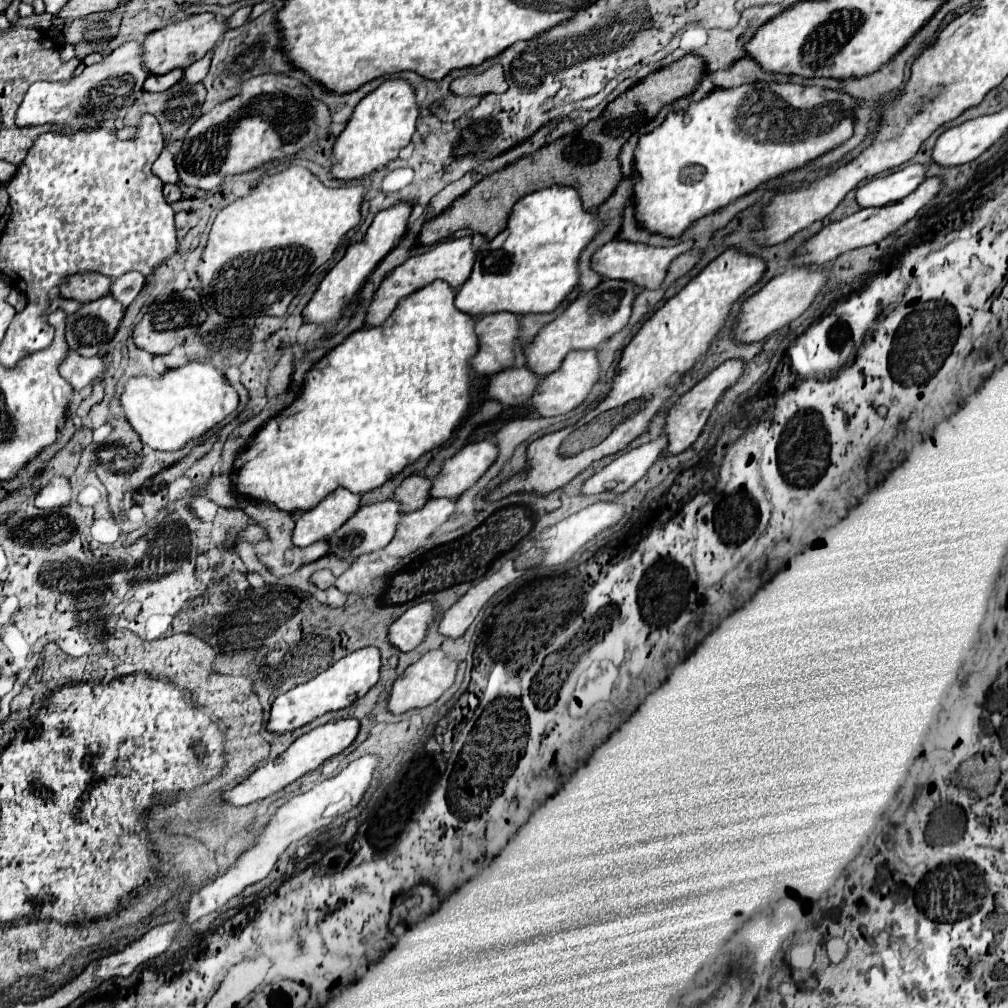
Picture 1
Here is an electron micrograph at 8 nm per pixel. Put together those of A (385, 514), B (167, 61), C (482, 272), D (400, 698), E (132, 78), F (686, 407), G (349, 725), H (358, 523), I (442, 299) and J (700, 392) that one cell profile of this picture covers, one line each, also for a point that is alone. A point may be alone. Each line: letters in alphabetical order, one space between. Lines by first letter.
A H
B
C
D
E
F J
G
I

